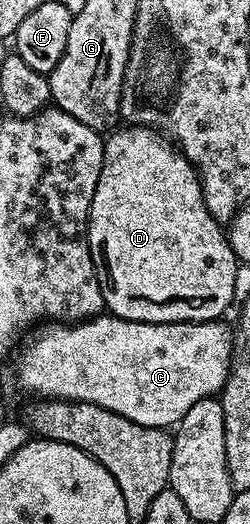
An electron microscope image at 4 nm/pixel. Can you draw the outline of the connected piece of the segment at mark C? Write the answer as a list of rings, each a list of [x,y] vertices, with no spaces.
[[[105,312],[87,322],[44,324],[31,335],[33,338],[16,358],[16,382],[32,394],[28,396],[40,400],[98,404],[98,408],[126,416],[134,424],[172,428],[198,400],[219,395],[224,388],[234,361],[234,334],[222,323],[131,322]]]

